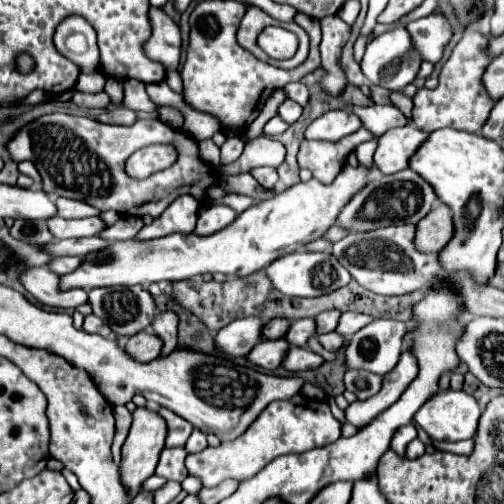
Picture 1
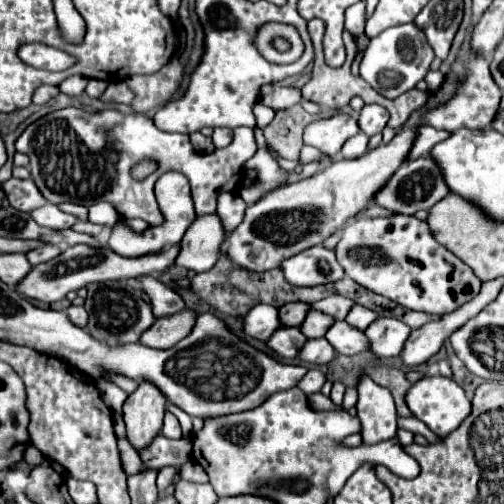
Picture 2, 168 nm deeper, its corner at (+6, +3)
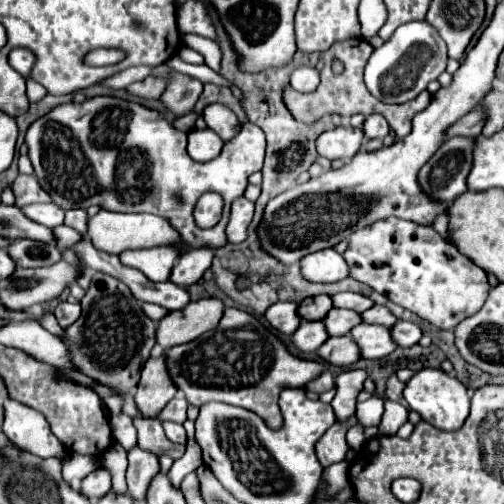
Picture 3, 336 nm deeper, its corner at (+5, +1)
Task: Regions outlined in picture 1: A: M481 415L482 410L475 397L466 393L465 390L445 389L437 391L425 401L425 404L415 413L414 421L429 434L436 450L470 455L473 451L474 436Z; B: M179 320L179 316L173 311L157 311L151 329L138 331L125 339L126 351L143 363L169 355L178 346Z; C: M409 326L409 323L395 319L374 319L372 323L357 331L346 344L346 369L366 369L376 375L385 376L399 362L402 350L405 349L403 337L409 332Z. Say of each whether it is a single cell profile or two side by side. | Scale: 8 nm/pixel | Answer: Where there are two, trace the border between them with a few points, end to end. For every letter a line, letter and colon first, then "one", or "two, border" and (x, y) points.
A: two, border (473, 438), (456, 441), (433, 440)
B: two, border (150, 329), (162, 341), (161, 355)
C: one

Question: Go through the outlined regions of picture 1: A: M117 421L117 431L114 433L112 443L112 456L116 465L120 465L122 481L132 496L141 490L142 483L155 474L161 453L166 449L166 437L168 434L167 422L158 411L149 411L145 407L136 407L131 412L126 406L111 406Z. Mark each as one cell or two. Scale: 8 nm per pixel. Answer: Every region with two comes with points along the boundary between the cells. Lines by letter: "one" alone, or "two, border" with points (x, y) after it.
A: two, border (132, 423), (121, 446), (120, 464)

